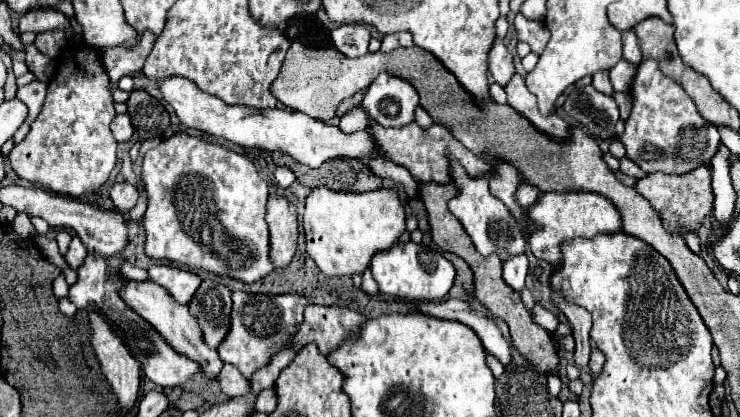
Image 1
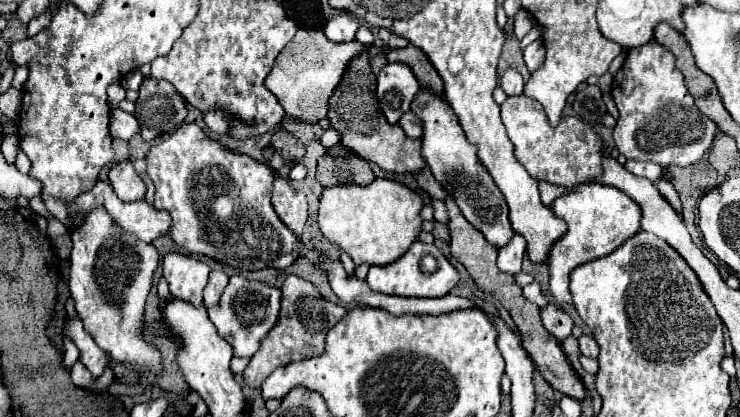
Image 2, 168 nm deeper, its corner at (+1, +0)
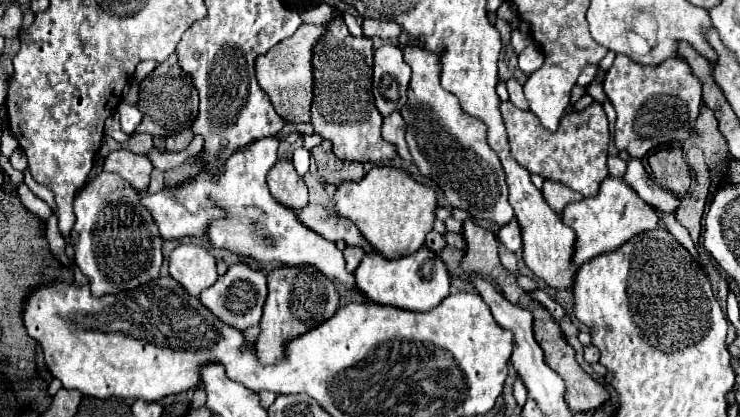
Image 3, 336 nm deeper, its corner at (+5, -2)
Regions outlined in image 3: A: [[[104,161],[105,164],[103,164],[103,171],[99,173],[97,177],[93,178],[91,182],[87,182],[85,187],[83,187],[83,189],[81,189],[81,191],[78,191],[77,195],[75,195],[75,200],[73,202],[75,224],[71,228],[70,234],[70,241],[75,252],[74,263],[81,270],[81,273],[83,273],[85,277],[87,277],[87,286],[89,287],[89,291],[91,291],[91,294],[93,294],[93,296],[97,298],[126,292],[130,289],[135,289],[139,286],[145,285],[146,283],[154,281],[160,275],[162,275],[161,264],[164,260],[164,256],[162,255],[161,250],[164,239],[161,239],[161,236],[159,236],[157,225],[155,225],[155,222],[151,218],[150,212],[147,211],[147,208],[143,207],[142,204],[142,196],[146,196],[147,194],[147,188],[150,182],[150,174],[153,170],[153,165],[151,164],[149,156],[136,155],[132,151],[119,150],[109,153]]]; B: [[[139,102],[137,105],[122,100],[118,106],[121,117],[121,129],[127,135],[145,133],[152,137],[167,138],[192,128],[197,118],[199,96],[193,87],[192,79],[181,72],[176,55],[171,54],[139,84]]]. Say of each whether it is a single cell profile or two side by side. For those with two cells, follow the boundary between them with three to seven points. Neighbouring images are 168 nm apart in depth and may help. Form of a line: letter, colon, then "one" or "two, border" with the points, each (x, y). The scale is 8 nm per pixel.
A: two, border (103, 170), (118, 174), (142, 195)
B: two, border (136, 105), (142, 114), (136, 131)

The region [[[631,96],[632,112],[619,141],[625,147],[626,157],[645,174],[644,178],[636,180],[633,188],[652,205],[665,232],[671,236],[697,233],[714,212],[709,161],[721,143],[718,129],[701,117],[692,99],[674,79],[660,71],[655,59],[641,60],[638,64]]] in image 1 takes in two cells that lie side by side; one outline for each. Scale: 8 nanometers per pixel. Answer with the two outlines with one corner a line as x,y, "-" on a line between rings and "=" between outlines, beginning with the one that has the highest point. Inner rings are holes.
655,59
641,60
632,85
632,112
626,120
626,129
619,136
626,157
631,159
644,174
664,173
668,176
686,176
710,159
721,143
718,129
701,117
692,99
674,79
660,71
=
709,164
701,165
686,176
668,176
664,173
645,174
633,185
636,194
652,205
654,212
661,219
661,226
671,236
684,236
697,233
703,228
705,220
713,216
715,195
712,190
712,169

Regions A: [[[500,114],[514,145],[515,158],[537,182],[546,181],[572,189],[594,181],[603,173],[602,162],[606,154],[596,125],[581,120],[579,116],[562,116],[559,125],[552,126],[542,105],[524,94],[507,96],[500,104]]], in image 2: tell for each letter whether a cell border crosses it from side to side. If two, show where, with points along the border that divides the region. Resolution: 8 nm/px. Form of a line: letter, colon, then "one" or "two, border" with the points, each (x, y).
A: one

